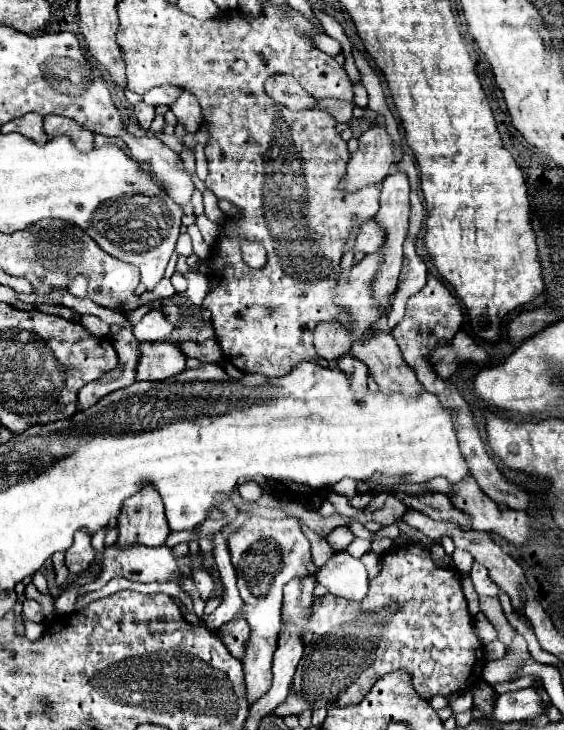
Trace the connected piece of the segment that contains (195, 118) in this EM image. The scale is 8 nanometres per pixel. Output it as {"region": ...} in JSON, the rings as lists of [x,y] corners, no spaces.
{"region":[[[181,90],[177,100],[169,106],[171,112],[177,116],[177,122],[185,126],[187,132],[195,132],[201,120],[201,110],[197,98],[189,90]]]}

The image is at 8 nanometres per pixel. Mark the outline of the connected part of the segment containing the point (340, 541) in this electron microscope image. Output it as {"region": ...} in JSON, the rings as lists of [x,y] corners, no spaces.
{"region":[[[341,526],[341,528],[335,528],[329,536],[327,536],[327,542],[331,544],[331,548],[335,550],[335,552],[339,552],[339,550],[345,550],[351,542],[355,540],[355,536],[353,536],[353,532],[347,528],[347,526]]]}

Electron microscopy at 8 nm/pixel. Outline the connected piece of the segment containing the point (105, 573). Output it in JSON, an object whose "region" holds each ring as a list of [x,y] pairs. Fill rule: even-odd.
{"region":[[[111,546],[111,548],[105,548],[105,552],[101,554],[99,560],[101,560],[101,574],[99,574],[99,578],[97,578],[95,582],[87,584],[87,586],[81,586],[81,588],[79,588],[79,596],[103,588],[103,586],[105,586],[111,578],[115,578],[115,576],[123,576],[123,578],[133,580],[133,582],[175,582],[175,584],[179,584],[181,590],[185,590],[191,598],[199,598],[199,590],[197,590],[193,578],[183,578],[183,574],[179,574],[177,556],[175,556],[173,548],[169,548],[169,546],[161,546],[161,548],[133,546],[131,550],[117,550],[115,546]]]}

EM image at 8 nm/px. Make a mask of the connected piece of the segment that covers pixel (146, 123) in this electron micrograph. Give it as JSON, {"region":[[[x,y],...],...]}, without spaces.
{"region":[[[139,102],[139,104],[135,106],[135,118],[137,118],[137,122],[139,122],[143,128],[149,128],[151,122],[153,122],[153,118],[155,118],[155,108],[149,106],[149,104],[145,104],[145,102]]]}

